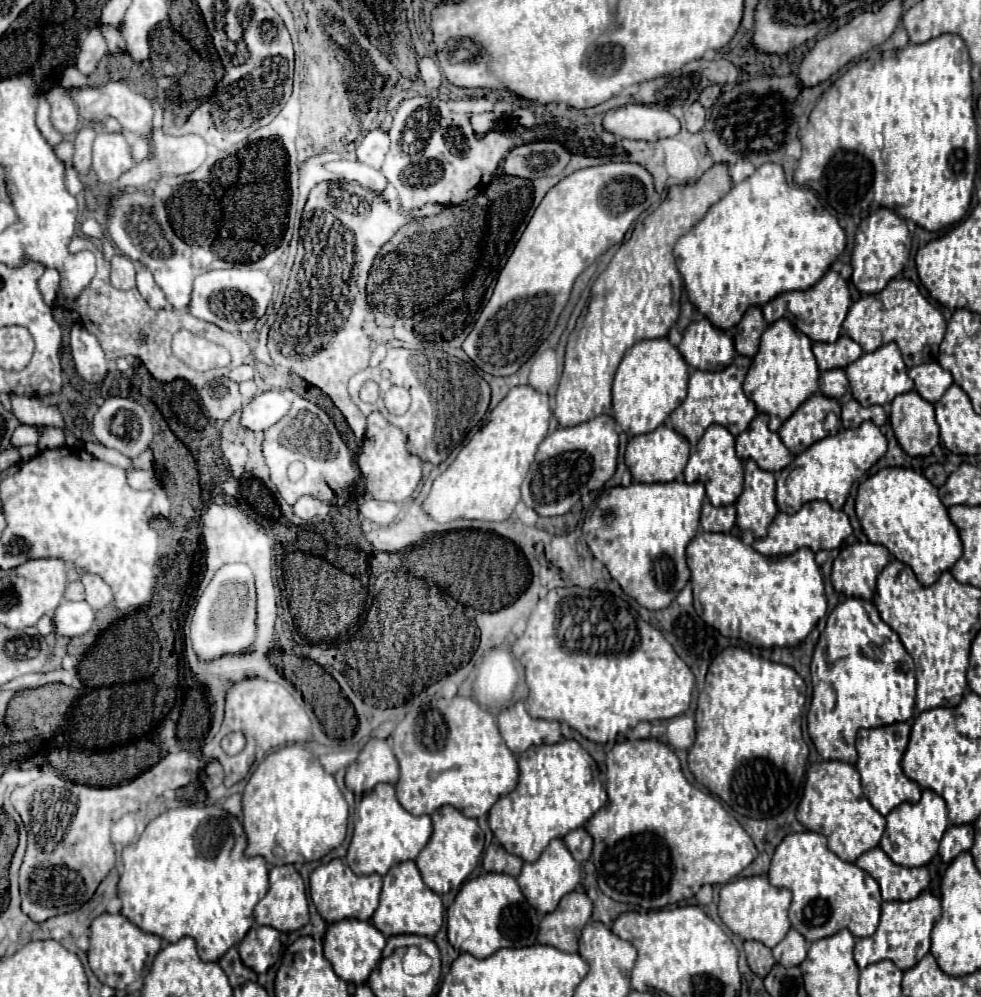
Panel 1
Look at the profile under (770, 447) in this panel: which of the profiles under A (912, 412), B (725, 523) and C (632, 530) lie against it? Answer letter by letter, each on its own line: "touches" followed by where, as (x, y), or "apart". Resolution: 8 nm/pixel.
A: apart
B: apart
C: apart

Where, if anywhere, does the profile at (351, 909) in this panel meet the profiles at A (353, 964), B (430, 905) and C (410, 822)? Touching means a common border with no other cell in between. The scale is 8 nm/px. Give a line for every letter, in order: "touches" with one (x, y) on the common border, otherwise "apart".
A: touches (349, 918)
B: touches (378, 899)
C: touches (359, 874)

